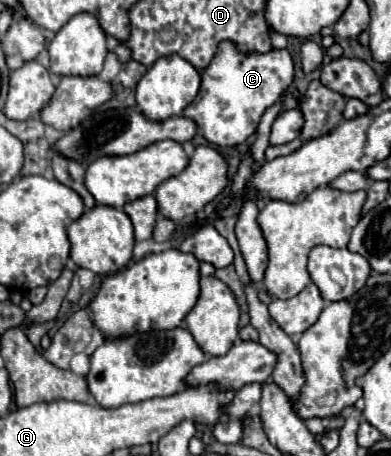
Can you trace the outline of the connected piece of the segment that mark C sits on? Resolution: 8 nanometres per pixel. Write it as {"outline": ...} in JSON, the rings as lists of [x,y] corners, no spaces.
{"outline":[[[221,43],[213,63],[201,75],[201,89],[183,115],[195,119],[201,135],[213,145],[233,147],[257,131],[263,113],[275,105],[291,87],[295,77],[293,59],[287,49],[271,49],[265,55],[243,55],[233,43]]]}

